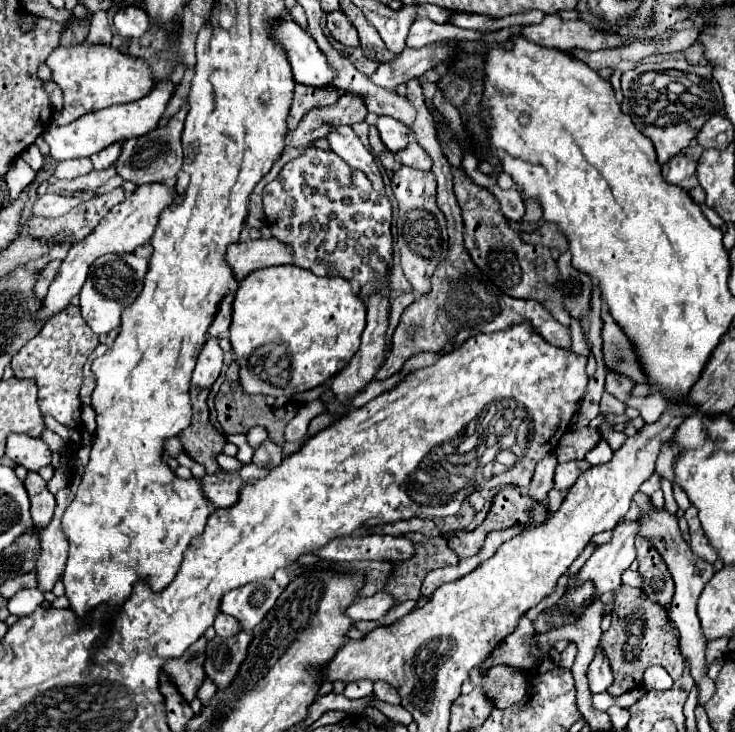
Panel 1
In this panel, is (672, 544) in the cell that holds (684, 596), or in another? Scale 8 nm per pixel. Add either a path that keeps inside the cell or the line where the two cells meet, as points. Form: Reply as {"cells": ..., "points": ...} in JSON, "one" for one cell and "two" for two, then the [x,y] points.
{"cells":"one","points":[[681,570]]}

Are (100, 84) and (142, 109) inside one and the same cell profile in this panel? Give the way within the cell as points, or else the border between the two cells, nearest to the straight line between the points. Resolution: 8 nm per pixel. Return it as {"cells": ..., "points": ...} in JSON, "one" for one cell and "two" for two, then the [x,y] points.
{"cells":"two","points":[[53,124],[64,126],[78,120],[89,112],[96,112],[97,110],[110,108],[117,104],[136,102],[154,91],[155,84]]}

